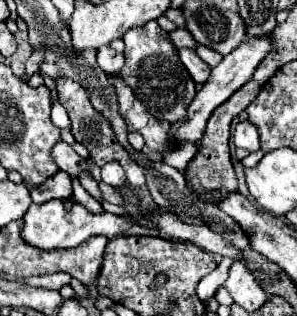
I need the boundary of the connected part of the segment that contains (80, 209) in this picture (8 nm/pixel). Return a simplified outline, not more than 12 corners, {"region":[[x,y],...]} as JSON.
{"region":[[63,200],[31,204],[23,240],[41,250],[75,248],[91,236],[115,238],[155,212],[93,214]]}

